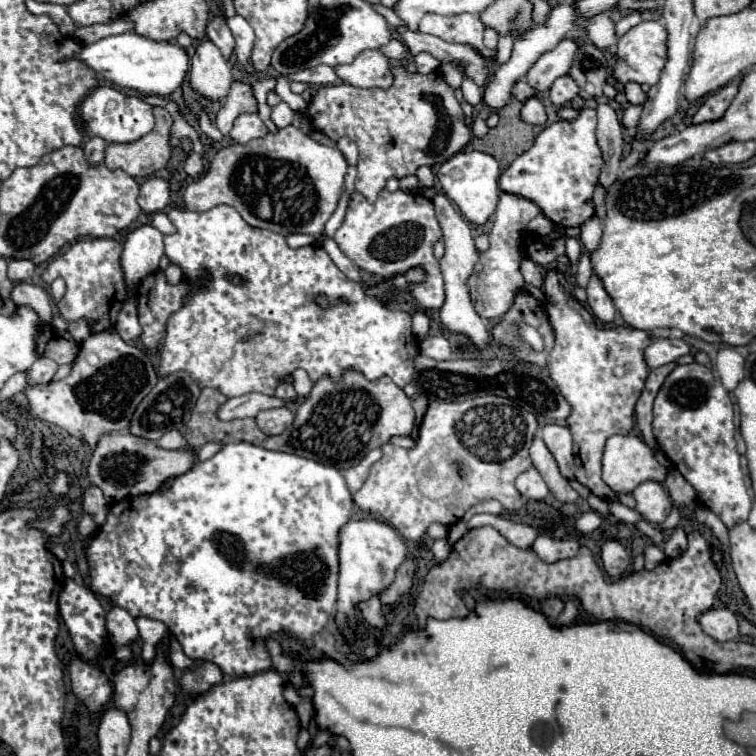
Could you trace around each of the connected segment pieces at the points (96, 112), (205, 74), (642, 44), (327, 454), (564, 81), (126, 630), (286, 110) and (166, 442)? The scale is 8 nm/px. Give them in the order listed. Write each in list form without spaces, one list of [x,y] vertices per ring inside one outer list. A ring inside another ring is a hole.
[[[99,86],[93,90],[91,96],[85,98],[85,102],[81,104],[81,116],[89,132],[95,136],[103,136],[107,142],[133,142],[151,132],[155,126],[151,104],[143,102],[137,96],[125,96],[123,92],[109,86]]]
[[[207,40],[197,46],[195,56],[191,58],[189,82],[199,96],[211,102],[223,100],[227,96],[233,82],[233,70],[213,42]]]
[[[655,20],[641,22],[639,26],[631,28],[627,34],[619,38],[617,44],[617,68],[613,70],[615,78],[619,82],[635,82],[635,84],[647,84],[655,86],[659,82],[659,76],[667,64],[667,30],[663,24]]]
[[[349,368],[337,382],[331,380],[331,376],[319,378],[313,384],[309,396],[297,408],[291,428],[267,440],[267,444],[263,446],[297,456],[307,456],[315,462],[331,464],[339,470],[345,470],[359,464],[369,450],[379,448],[393,434],[411,434],[413,426],[413,400],[403,392],[403,388],[399,388],[387,376],[367,380],[361,372]]]
[[[569,74],[557,78],[555,84],[551,86],[551,102],[553,102],[555,106],[565,106],[565,104],[569,104],[577,94],[579,94],[579,86],[575,84],[575,80],[571,80]]]
[[[111,604],[111,610],[107,614],[107,632],[109,632],[109,640],[113,648],[129,644],[139,638],[133,616],[115,604]]]
[[[281,101],[275,108],[272,109],[271,118],[273,122],[277,124],[277,128],[285,128],[293,122],[295,112],[289,107],[289,105]]]
[[[177,430],[165,432],[155,444],[161,446],[161,448],[171,448],[171,450],[177,450],[177,448],[185,448],[187,446],[187,442],[183,440],[183,436]]]

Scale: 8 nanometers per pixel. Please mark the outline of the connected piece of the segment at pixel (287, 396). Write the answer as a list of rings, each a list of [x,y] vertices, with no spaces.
[[[279,382],[277,388],[275,388],[275,396],[283,396],[283,400],[295,400],[297,398],[297,392],[293,390],[293,386],[289,382]]]

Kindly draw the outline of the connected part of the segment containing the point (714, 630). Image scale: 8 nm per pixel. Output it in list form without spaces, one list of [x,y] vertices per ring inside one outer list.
[[[713,608],[707,610],[701,618],[701,628],[713,636],[715,640],[737,640],[739,638],[739,626],[737,626],[737,618],[731,610],[727,608]]]

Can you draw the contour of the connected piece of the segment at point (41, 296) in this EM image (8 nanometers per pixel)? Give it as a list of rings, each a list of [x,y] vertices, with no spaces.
[[[19,282],[11,290],[11,300],[17,306],[27,304],[27,306],[35,308],[35,312],[39,312],[39,316],[43,316],[45,322],[51,322],[49,294],[41,286],[35,286],[35,284],[29,284],[29,282]]]

